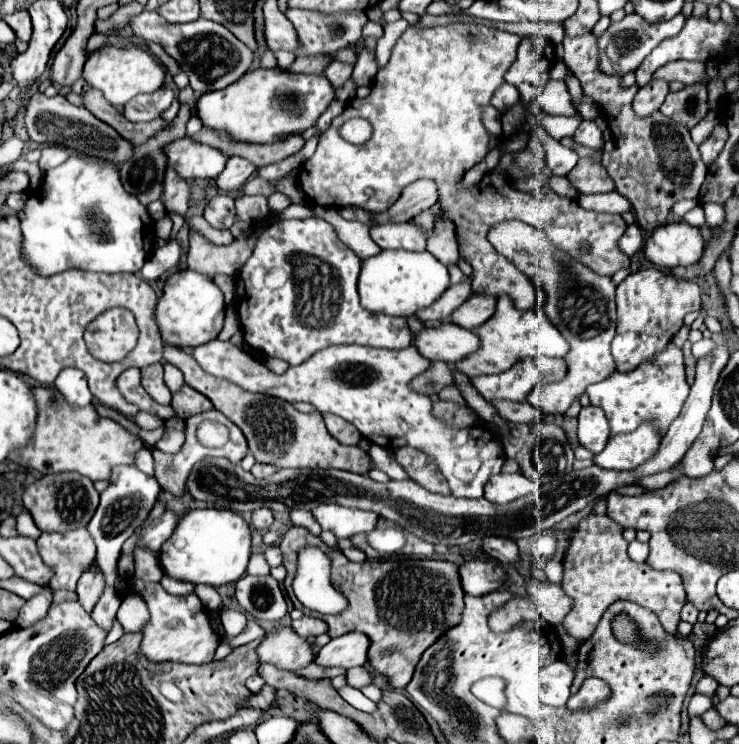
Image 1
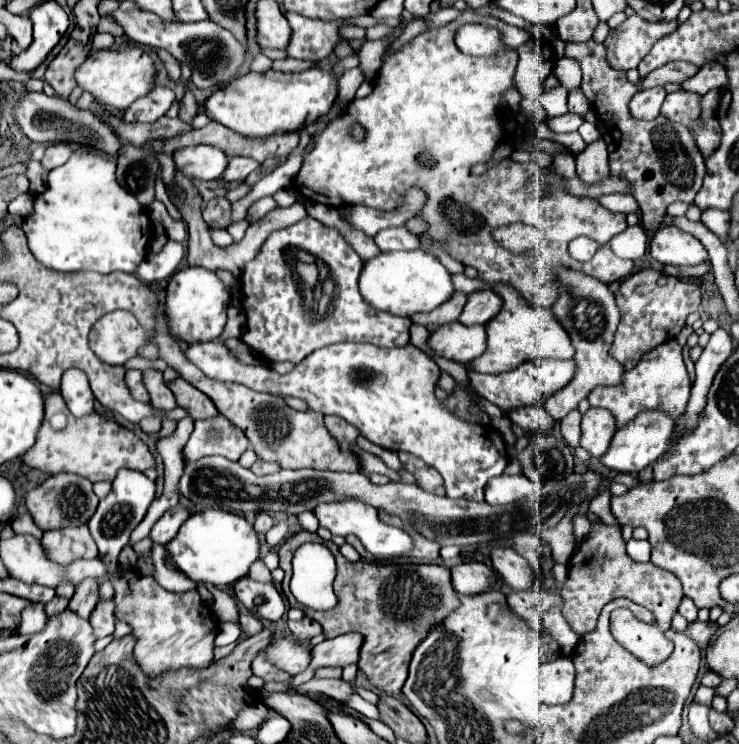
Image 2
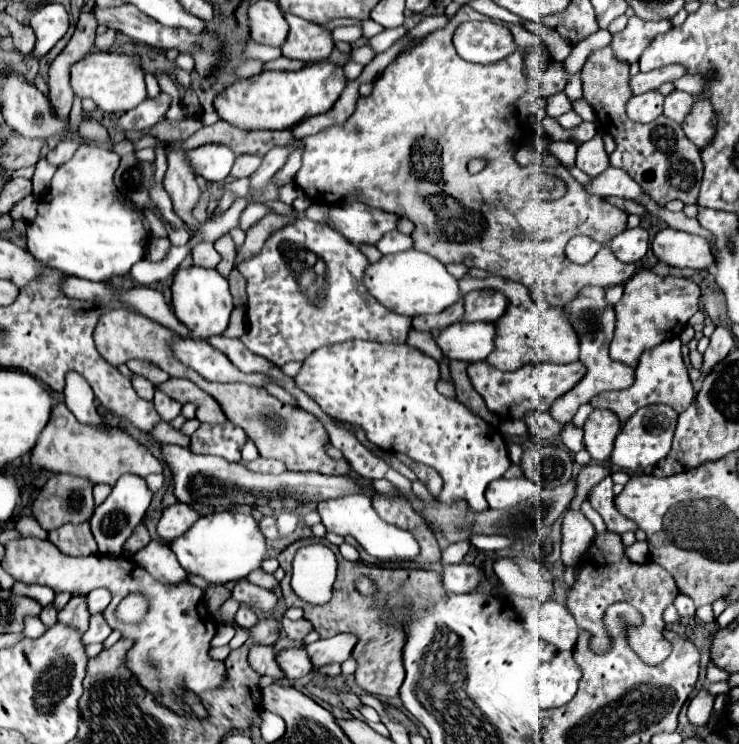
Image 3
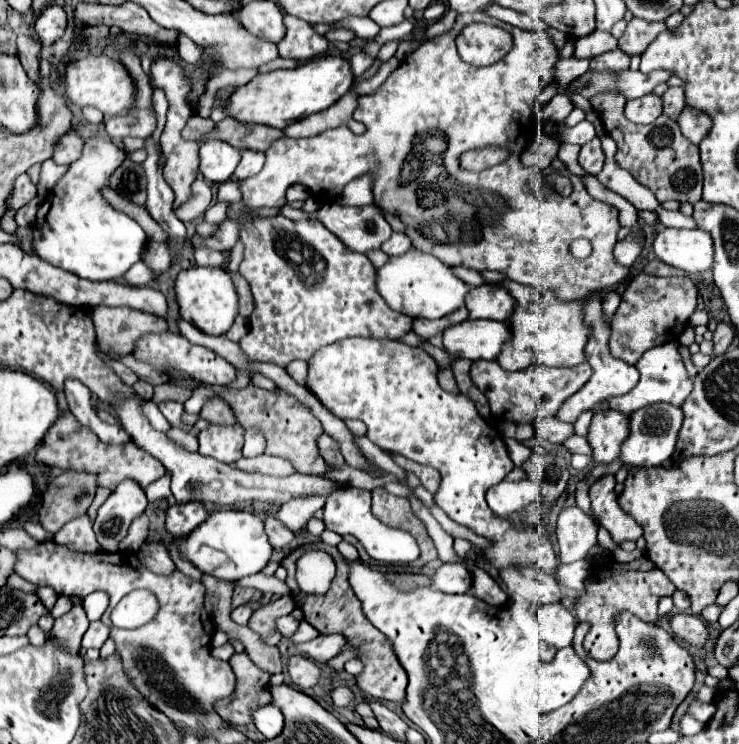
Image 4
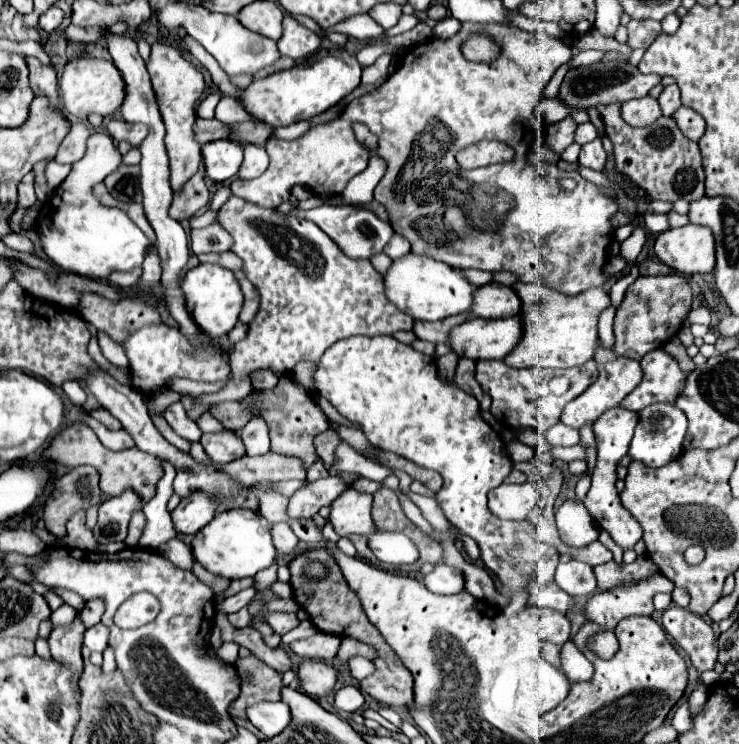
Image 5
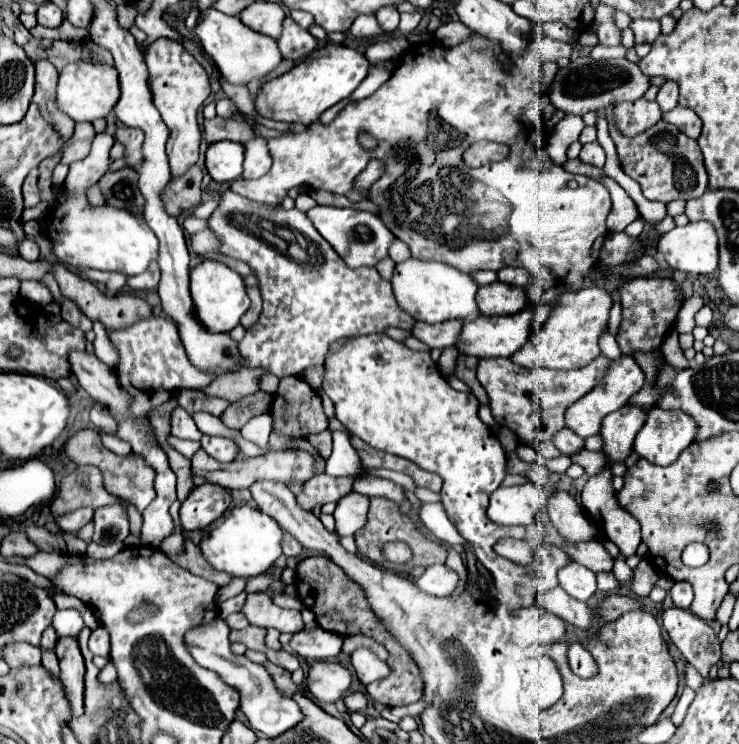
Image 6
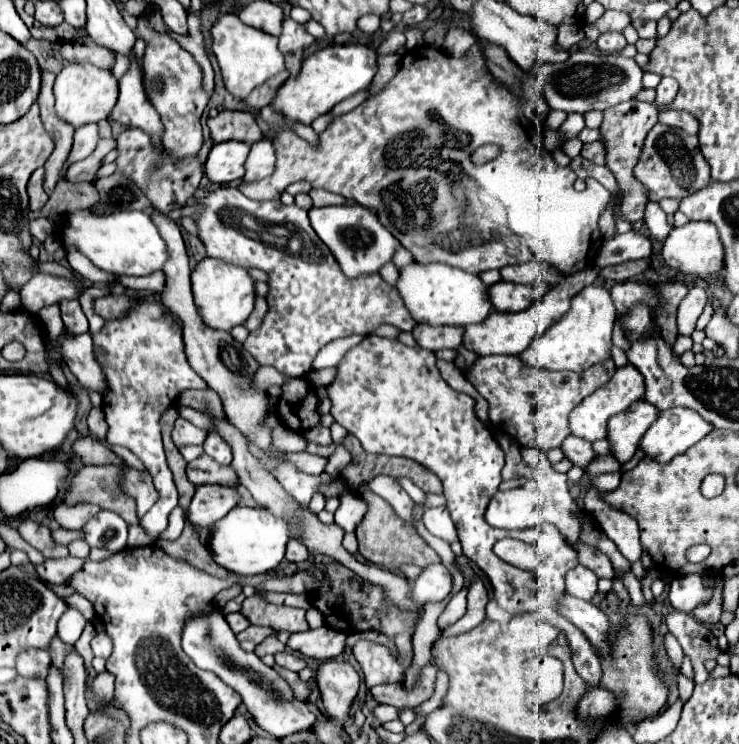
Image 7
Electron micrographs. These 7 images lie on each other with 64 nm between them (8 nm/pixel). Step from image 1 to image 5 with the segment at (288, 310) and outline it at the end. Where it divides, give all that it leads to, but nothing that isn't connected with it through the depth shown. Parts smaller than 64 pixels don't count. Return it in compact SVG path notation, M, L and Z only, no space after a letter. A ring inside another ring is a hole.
M230 196L218 210L218 224L234 240L230 250L244 260L244 272L260 294L260 310L248 324L246 338L234 344L230 356L234 380L218 394L198 396L196 404L242 400L242 390L248 390L246 376L250 372L272 370L286 374L298 362L318 362L326 348L342 338L412 330L414 320L386 298L384 278L374 266L368 260L350 260L332 240L312 240L312 234L322 234L318 226L250 204L238 196Z

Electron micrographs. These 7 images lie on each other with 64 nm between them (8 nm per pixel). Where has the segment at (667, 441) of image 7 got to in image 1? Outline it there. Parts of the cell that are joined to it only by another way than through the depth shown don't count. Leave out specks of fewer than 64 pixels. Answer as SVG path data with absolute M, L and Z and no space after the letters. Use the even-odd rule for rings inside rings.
M642 424L632 434L628 432L622 436L612 436L606 448L594 456L594 462L600 468L618 470L618 472L638 468L658 452L662 436L664 434L656 432L652 424Z

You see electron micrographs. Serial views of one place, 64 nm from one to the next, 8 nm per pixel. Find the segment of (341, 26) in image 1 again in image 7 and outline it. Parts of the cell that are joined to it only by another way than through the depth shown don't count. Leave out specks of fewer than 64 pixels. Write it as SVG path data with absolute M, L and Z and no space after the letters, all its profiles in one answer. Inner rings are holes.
M284 18L278 48L286 56L286 68L290 76L298 76L302 68L304 52L312 46L312 42L314 42L314 36L310 36L302 24L294 22L292 18Z

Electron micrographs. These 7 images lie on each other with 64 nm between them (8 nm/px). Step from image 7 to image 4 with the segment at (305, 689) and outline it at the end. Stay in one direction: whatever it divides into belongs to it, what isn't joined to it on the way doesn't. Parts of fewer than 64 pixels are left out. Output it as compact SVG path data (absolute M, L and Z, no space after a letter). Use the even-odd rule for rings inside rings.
M234 654L230 658L230 666L236 674L236 692L232 698L220 700L216 712L232 726L246 726L252 722L252 710L260 706L260 692L262 702L272 702L270 694L270 678L272 674L256 668L246 654Z

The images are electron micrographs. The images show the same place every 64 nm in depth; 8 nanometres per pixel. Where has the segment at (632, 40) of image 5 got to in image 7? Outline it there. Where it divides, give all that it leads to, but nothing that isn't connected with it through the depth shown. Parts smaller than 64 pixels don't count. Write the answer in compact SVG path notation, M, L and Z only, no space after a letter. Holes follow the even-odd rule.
M634 20L632 26L638 30L640 38L656 38L656 22L654 20Z

